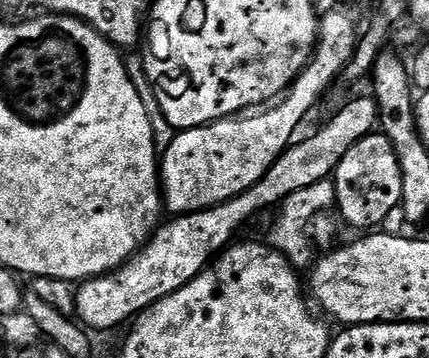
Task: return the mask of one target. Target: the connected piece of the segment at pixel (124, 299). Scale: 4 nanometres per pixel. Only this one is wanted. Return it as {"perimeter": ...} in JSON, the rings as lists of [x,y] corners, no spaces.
{"perimeter":[[[369,95],[357,97],[354,101],[347,102],[318,133],[313,133],[310,137],[305,138],[302,136],[300,140],[285,149],[283,155],[271,167],[271,171],[267,171],[267,175],[263,175],[263,179],[259,179],[259,183],[255,183],[255,187],[235,195],[235,199],[227,199],[210,209],[177,215],[169,219],[173,221],[166,220],[153,234],[149,244],[141,252],[136,253],[134,257],[129,258],[120,269],[114,269],[112,273],[104,273],[102,277],[90,277],[88,281],[80,282],[76,286],[76,316],[79,318],[80,324],[89,331],[94,331],[93,329],[117,329],[124,321],[126,323],[132,322],[134,318],[152,307],[159,299],[163,299],[167,295],[179,291],[179,287],[191,283],[191,279],[195,279],[202,271],[209,268],[214,258],[234,244],[236,237],[233,236],[256,213],[261,213],[264,209],[271,208],[272,205],[272,209],[280,206],[295,191],[300,191],[313,183],[319,183],[321,180],[332,178],[336,174],[343,155],[347,155],[347,151],[351,151],[351,147],[355,147],[355,143],[359,143],[359,139],[363,139],[374,132],[378,125],[379,114],[376,100]]]}

